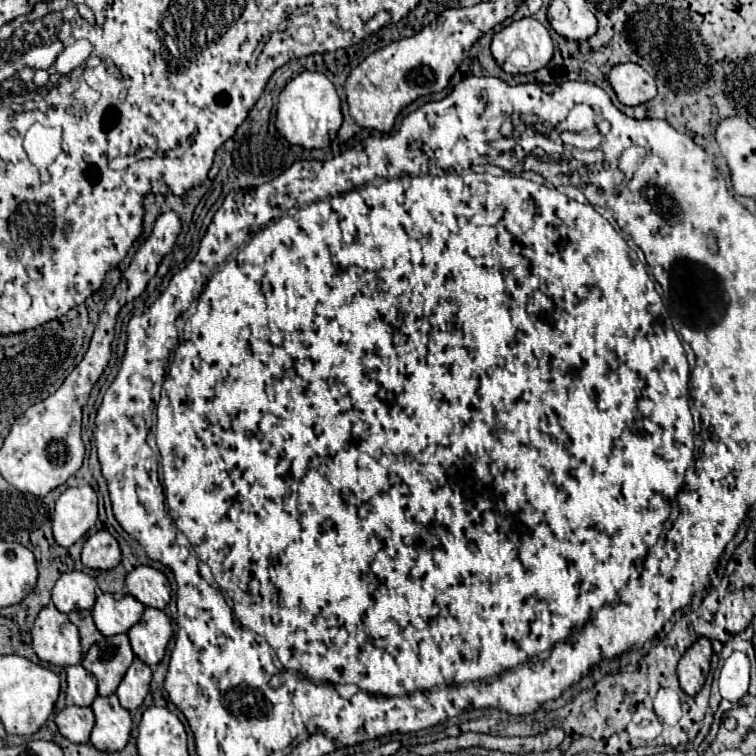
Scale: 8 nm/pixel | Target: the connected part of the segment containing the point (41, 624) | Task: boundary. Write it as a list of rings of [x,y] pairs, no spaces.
[[[53,603],[41,609],[35,619],[33,651],[45,663],[69,667],[81,661],[81,643],[77,627],[67,619],[65,613],[57,611]]]

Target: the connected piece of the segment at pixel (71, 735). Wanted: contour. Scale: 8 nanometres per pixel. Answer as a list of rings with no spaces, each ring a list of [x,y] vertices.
[[[65,707],[57,713],[55,723],[63,737],[67,737],[73,743],[89,743],[91,729],[95,725],[91,707]]]

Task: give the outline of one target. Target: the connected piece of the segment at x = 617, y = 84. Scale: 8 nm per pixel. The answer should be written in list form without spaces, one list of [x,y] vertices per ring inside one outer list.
[[[635,63],[615,65],[609,73],[609,81],[613,91],[617,93],[617,99],[629,107],[647,103],[657,95],[657,85],[653,75],[649,75]]]

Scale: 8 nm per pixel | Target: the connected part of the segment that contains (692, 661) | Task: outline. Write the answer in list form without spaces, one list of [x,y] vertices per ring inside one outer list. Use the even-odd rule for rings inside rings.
[[[701,637],[697,639],[687,653],[681,657],[679,667],[677,667],[677,675],[679,675],[679,685],[681,689],[693,697],[697,695],[697,691],[701,689],[703,681],[705,681],[705,671],[709,671],[709,661],[711,661],[711,645],[709,639]]]

